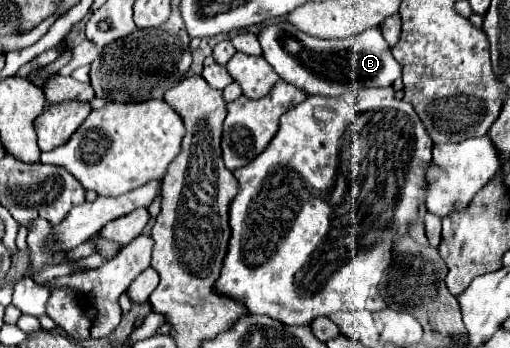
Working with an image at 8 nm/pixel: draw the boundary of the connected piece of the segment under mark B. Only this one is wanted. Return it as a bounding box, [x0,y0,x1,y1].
[257,21,403,97]

